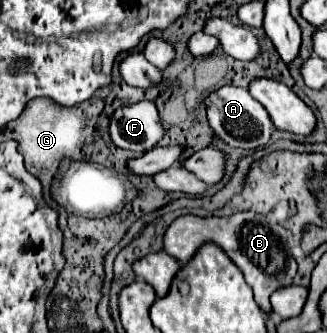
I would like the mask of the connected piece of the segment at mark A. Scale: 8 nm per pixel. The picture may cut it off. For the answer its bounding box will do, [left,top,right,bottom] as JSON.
[205,86,271,150]

